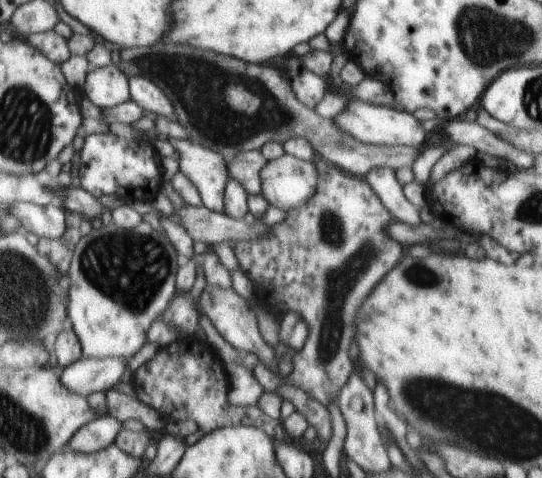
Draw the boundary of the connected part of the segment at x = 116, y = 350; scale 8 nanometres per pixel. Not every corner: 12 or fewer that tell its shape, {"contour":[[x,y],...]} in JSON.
{"contour":[[163,231],[78,241],[68,317],[86,358],[129,358],[174,293]]}

